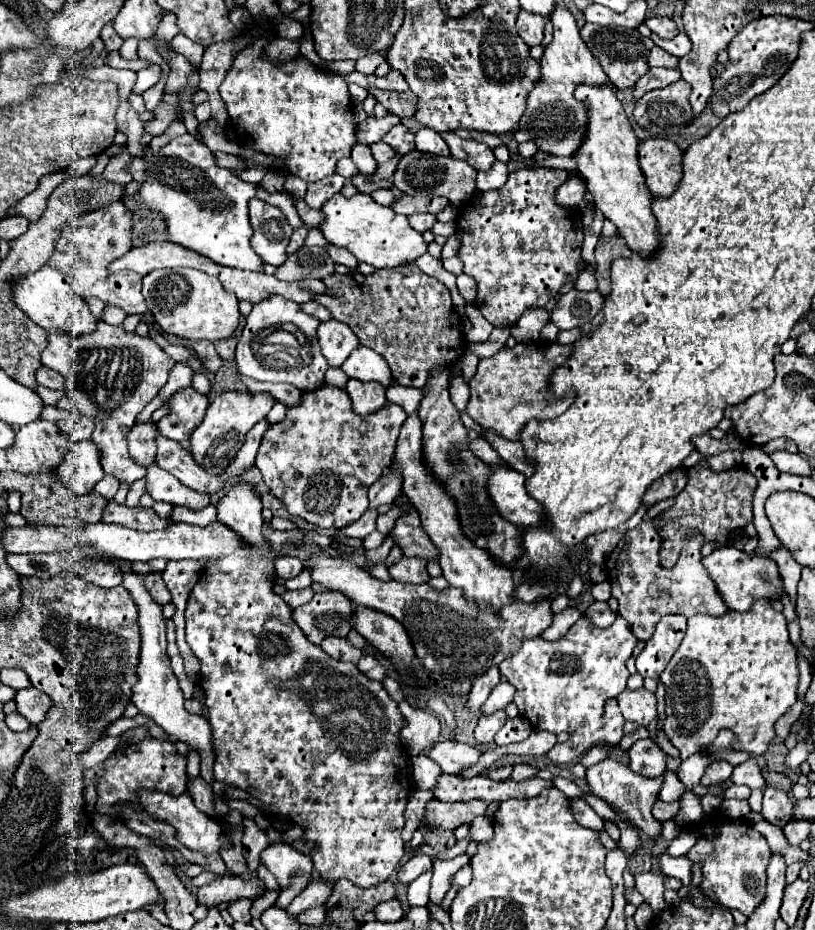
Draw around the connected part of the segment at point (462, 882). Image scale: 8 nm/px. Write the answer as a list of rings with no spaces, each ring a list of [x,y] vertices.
[[[460,869],[452,877],[452,887],[465,887],[472,880],[472,869]]]

